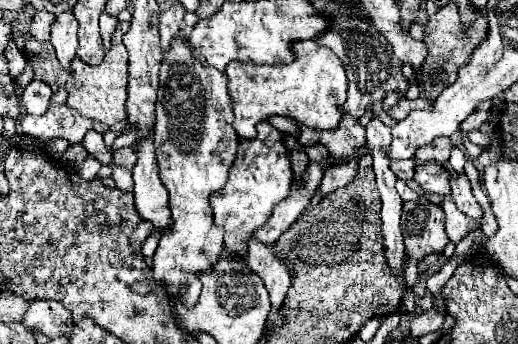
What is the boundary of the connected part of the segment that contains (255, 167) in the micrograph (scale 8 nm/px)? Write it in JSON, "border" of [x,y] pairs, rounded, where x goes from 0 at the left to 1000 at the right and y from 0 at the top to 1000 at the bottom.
{"border":[[[504,355],[496,366],[496,401],[461,413],[458,459],[442,494],[442,523],[431,558],[407,570],[415,651],[434,663],[434,721],[461,744],[477,738],[477,698],[488,686],[492,663],[504,663],[515,645],[531,593],[554,576],[554,558],[562,558],[562,529],[566,506],[554,436],[542,413],[542,384],[519,355]]]}

